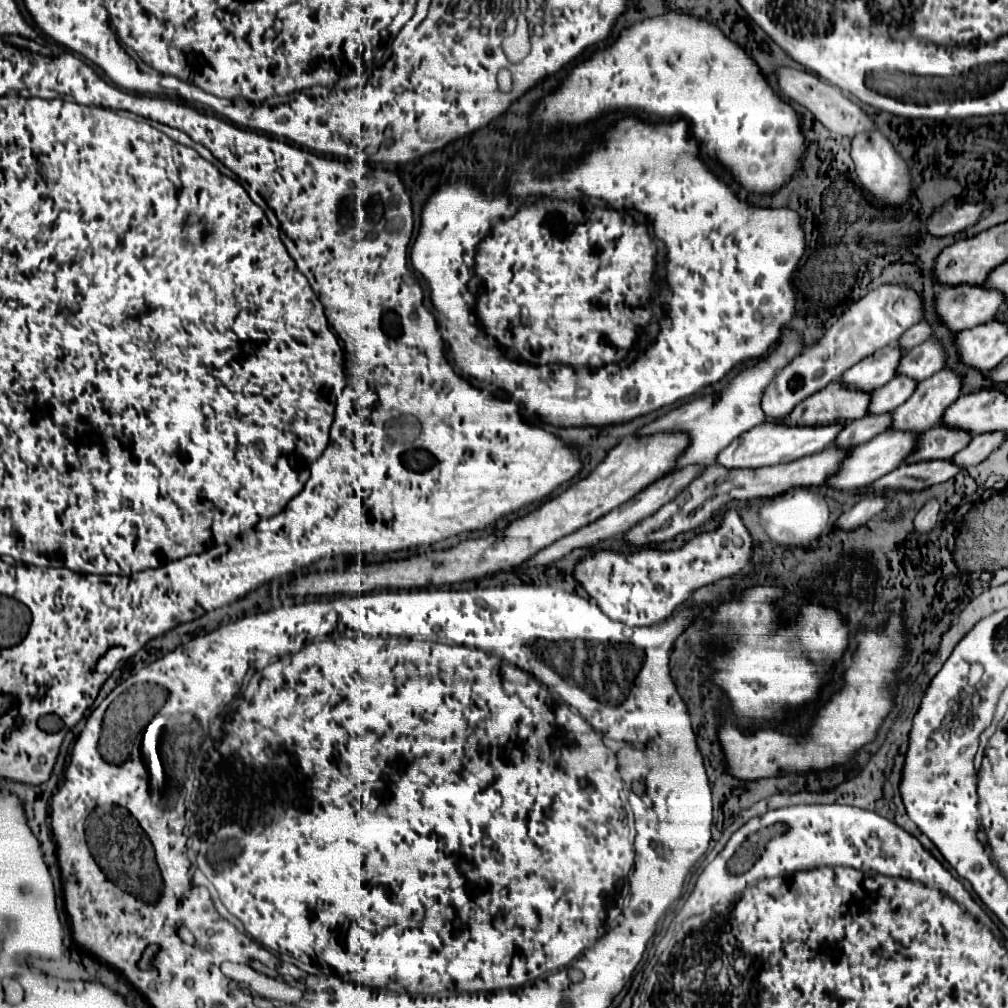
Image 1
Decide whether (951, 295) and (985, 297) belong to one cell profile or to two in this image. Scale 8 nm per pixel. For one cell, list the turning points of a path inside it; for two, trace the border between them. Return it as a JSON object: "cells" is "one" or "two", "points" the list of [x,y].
{"cells":"one","points":[[968,292]]}

